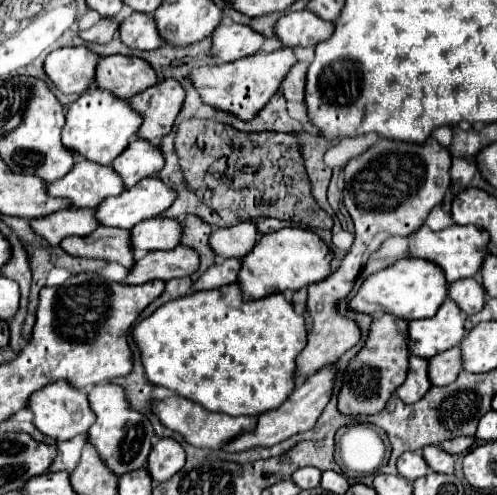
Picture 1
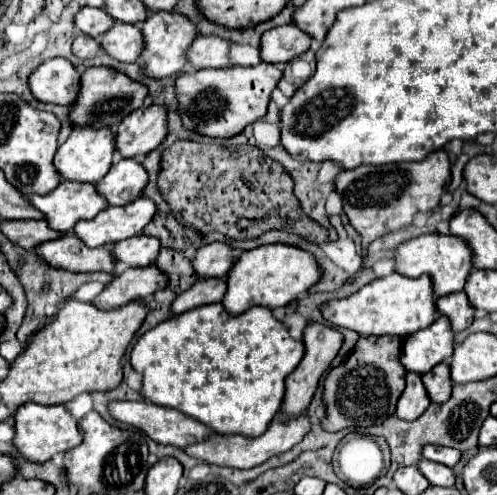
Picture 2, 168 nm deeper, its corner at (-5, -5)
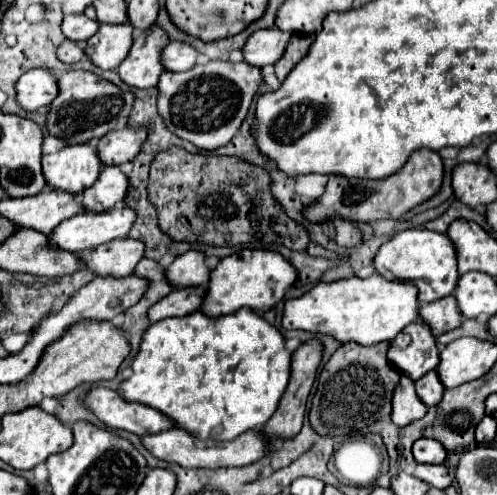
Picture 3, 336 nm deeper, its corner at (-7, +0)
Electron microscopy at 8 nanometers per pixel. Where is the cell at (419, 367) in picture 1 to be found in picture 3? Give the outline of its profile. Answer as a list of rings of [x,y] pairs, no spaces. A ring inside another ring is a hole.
[[[402,377],[400,383],[396,385],[394,399],[392,399],[392,421],[398,427],[404,427],[420,419],[426,411],[428,407],[420,403],[420,397],[416,395],[416,389],[414,389],[414,381],[408,377]]]

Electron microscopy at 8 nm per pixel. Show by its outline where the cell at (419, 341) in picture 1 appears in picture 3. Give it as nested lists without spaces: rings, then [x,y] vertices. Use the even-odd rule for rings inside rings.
[[[410,323],[398,337],[392,339],[388,349],[388,359],[398,367],[400,373],[410,379],[420,379],[430,369],[440,363],[440,351],[436,347],[436,337],[426,323]]]

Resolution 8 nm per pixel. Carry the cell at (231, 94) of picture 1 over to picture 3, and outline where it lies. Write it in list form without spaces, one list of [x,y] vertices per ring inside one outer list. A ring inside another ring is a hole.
[[[208,61],[206,65],[196,65],[184,73],[164,71],[158,81],[158,113],[164,117],[174,135],[194,143],[200,149],[212,151],[230,143],[234,133],[240,129],[240,123],[246,119],[252,99],[262,83],[262,69],[244,61]]]

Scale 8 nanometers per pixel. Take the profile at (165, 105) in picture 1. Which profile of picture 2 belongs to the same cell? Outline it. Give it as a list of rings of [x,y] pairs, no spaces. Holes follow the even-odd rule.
[[[138,108],[126,116],[114,134],[116,152],[122,158],[136,158],[152,152],[166,136],[166,108]]]

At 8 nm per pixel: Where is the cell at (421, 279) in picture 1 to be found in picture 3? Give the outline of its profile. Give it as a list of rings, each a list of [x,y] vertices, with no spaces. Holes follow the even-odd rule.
[[[374,273],[366,279],[350,277],[334,283],[316,283],[306,295],[286,301],[282,325],[286,329],[328,333],[342,343],[356,341],[360,345],[376,345],[392,341],[408,323],[418,321],[418,305],[416,287],[412,287],[412,283],[388,281]]]

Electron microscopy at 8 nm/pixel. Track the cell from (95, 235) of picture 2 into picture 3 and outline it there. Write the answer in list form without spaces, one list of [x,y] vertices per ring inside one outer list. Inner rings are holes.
[[[116,205],[100,215],[92,215],[92,211],[84,211],[74,215],[74,219],[66,219],[60,223],[52,235],[50,243],[68,251],[86,251],[98,247],[106,241],[126,237],[136,221],[136,215],[128,211],[124,205]]]

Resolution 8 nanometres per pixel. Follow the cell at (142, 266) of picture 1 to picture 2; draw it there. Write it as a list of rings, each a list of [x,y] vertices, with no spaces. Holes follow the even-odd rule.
[[[154,266],[126,268],[92,300],[92,304],[100,310],[114,310],[134,300],[146,300],[146,296],[152,296],[164,286],[166,276],[162,276]]]

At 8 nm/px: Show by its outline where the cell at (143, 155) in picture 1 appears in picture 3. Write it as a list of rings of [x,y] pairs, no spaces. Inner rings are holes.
[[[106,165],[98,181],[82,193],[82,203],[86,211],[112,209],[116,203],[124,201],[128,191],[128,177],[116,165]]]

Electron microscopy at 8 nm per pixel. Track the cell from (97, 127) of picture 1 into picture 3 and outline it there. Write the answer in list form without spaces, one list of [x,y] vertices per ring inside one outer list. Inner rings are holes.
[[[90,143],[66,145],[64,149],[42,157],[42,171],[48,185],[68,193],[82,193],[94,185],[100,169],[100,157]]]

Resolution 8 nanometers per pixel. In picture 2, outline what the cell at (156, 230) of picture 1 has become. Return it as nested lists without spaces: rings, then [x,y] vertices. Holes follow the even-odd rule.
[[[134,236],[134,238],[126,238],[120,240],[110,248],[110,254],[114,256],[114,260],[124,262],[132,268],[144,268],[144,266],[152,266],[154,264],[154,256],[158,256],[160,252],[160,242],[152,236]]]

